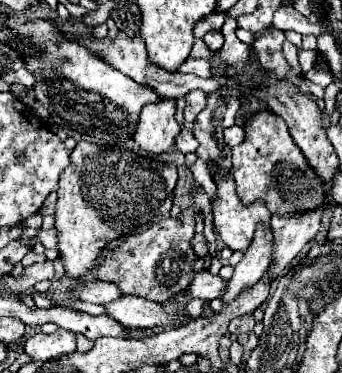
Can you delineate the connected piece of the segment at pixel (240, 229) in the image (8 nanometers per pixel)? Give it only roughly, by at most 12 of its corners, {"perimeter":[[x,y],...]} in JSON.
{"perimeter":[[212,166],[214,228],[246,252],[256,224],[270,222],[262,200],[242,204],[232,176]]}

